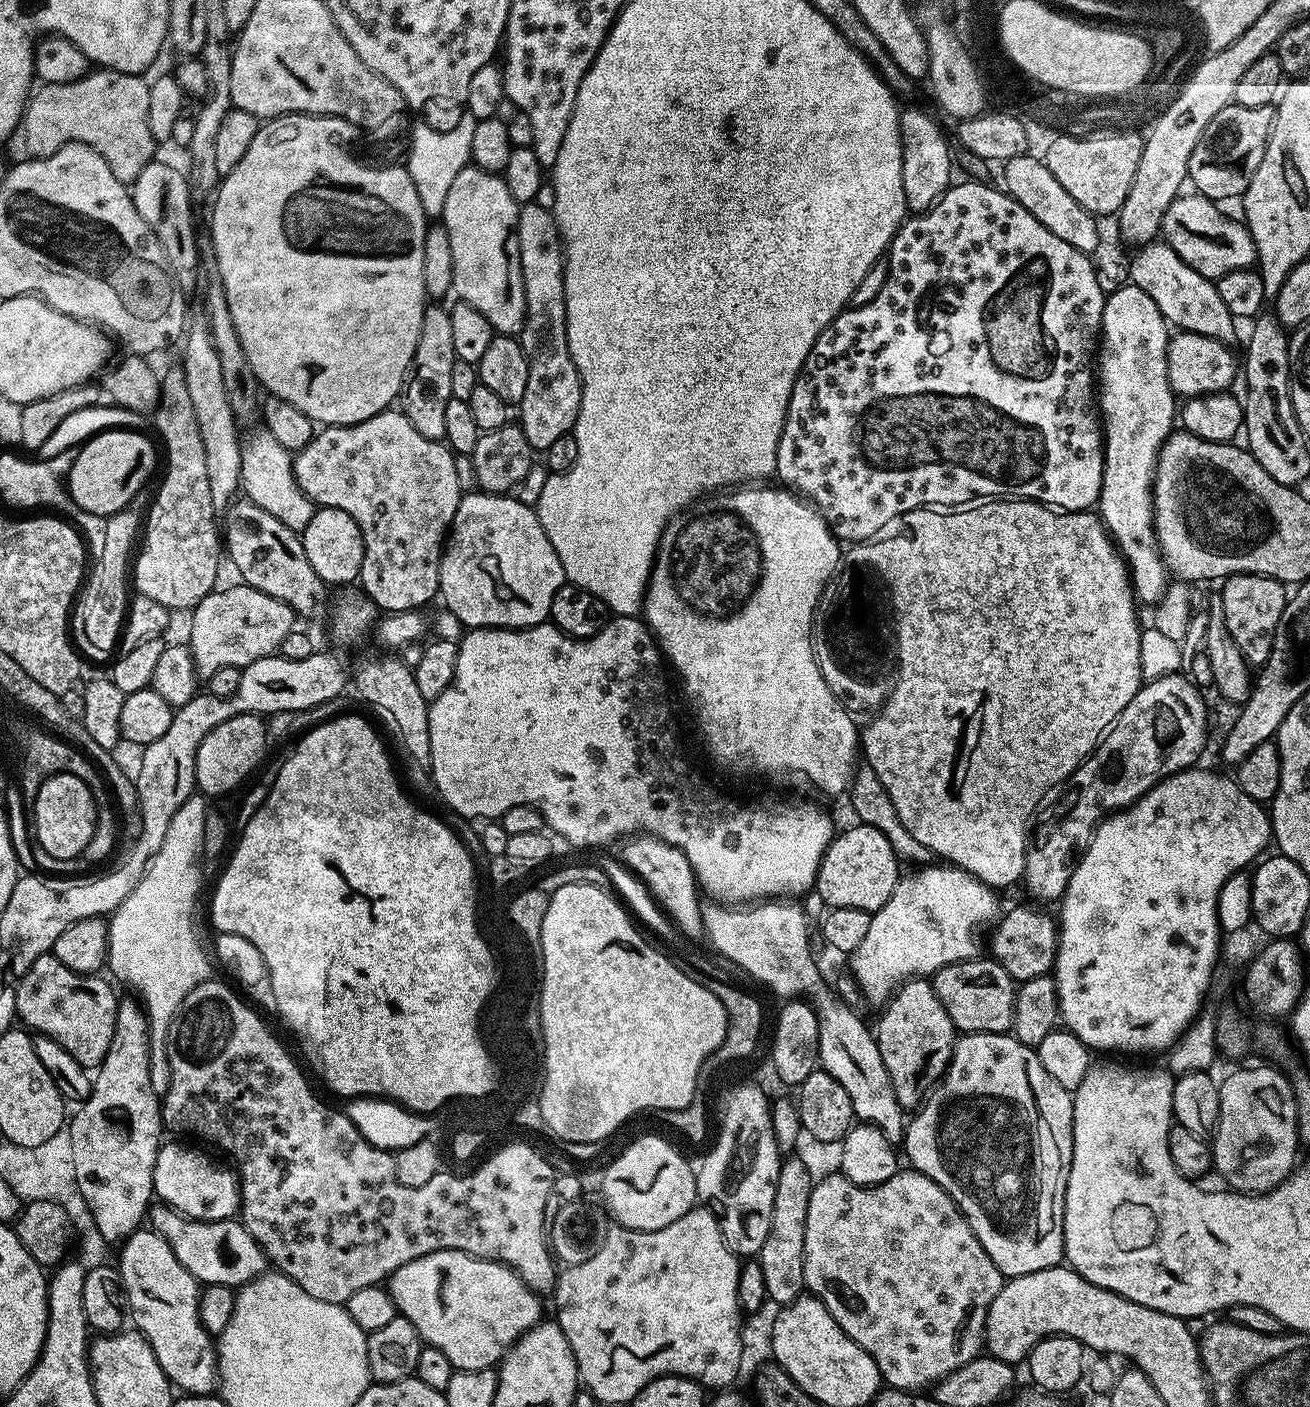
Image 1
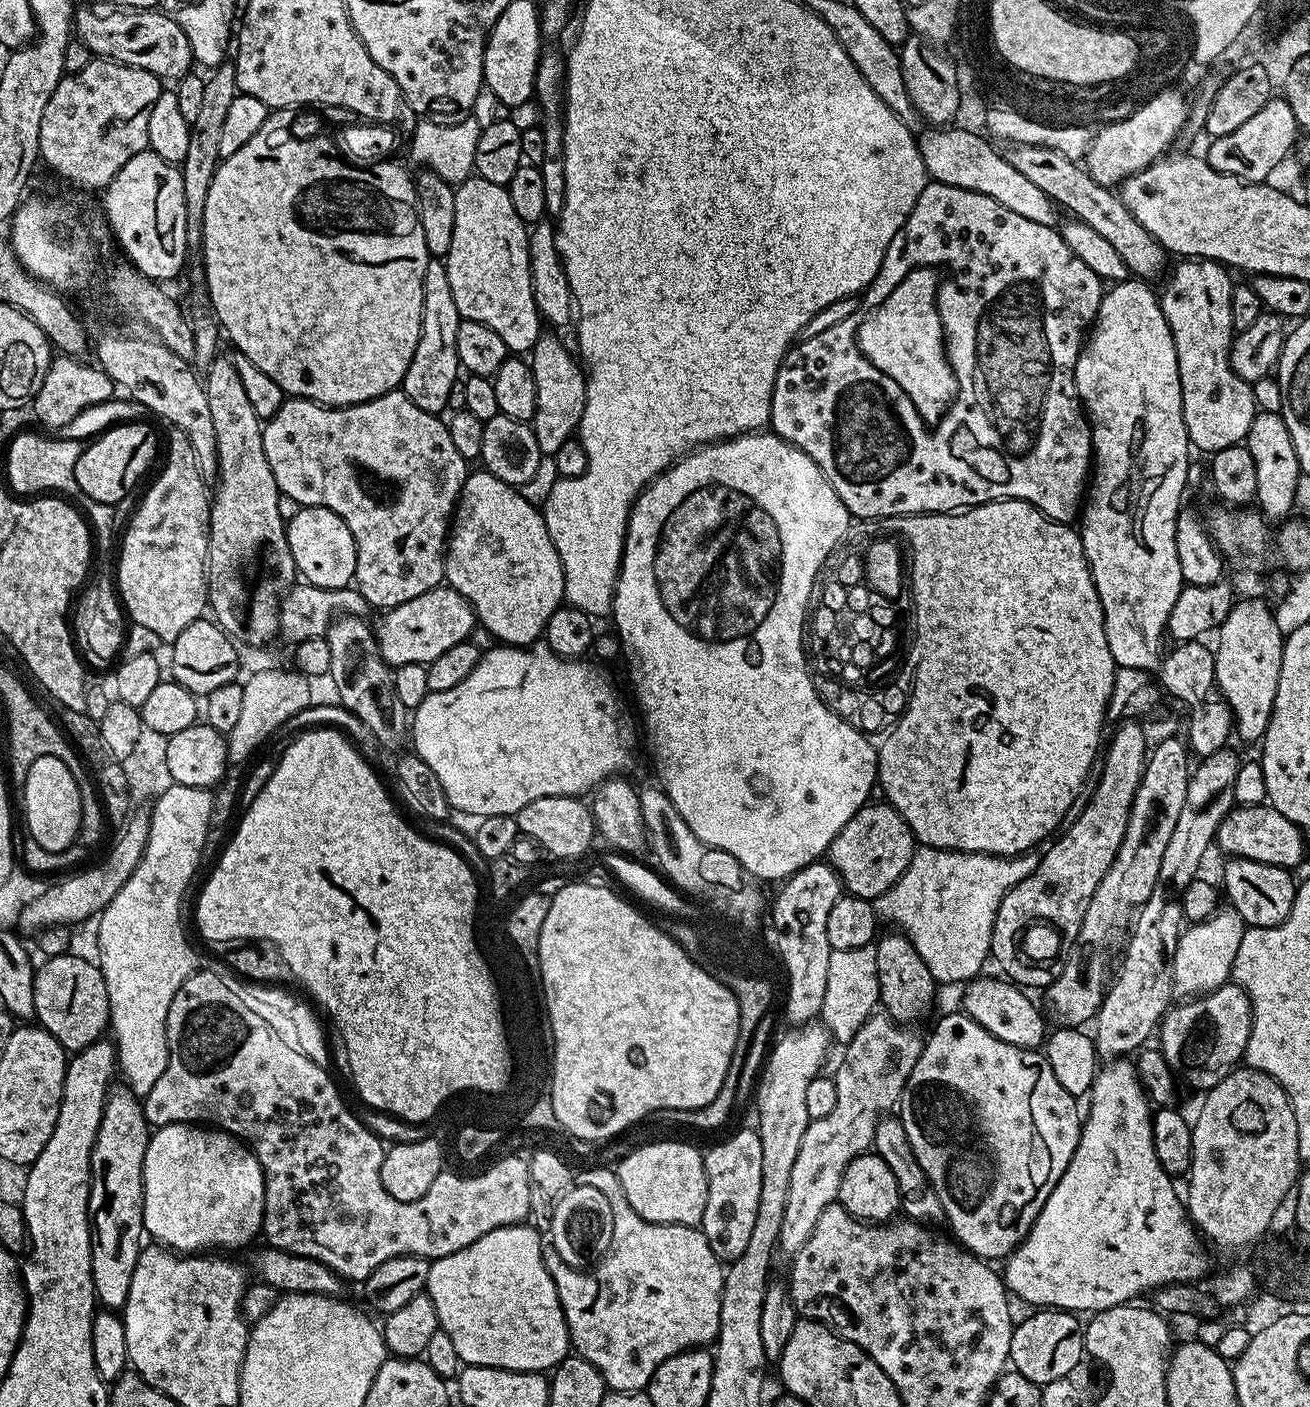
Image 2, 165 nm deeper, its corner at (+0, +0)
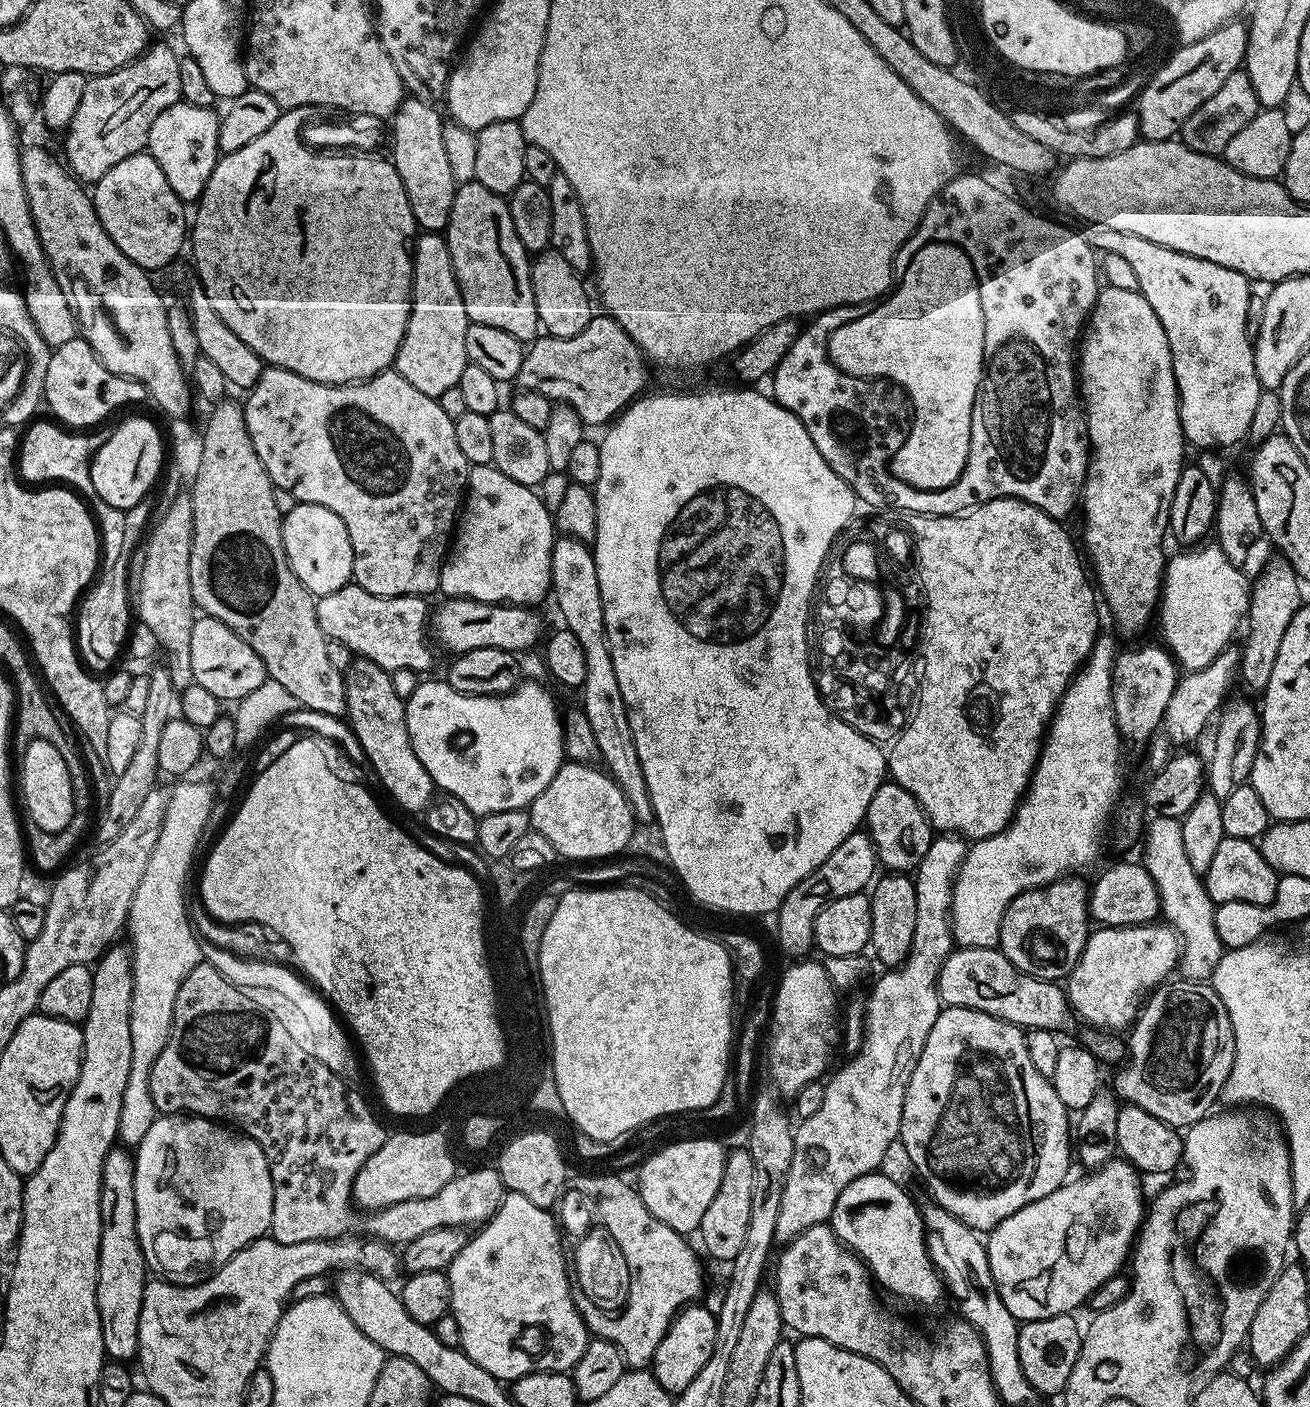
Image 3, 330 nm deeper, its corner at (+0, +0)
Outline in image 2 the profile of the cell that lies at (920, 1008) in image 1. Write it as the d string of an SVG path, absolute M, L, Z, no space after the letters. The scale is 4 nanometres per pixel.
M892 930L889 936L881 935L875 941L877 950L878 986L882 989L879 1003L883 1011L898 1024L915 1025L915 1020L927 1010L936 996L938 981L930 974L922 954L914 950L910 938L899 931Z

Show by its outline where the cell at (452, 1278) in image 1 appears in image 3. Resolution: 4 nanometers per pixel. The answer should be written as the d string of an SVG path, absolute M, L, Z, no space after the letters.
M508 1192L500 1209L477 1232L480 1233L464 1243L458 1258L446 1269L450 1278L450 1315L462 1330L460 1347L464 1353L501 1382L511 1382L531 1372L571 1373L578 1358L582 1358L582 1350L586 1350L590 1333L580 1317L578 1300L572 1297L570 1260L564 1257L557 1217L547 1208L534 1206L530 1198Z

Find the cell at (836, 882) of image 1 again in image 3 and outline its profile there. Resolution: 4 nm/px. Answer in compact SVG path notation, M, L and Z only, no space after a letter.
M885 782L870 798L870 806L866 817L866 831L872 837L876 847L876 859L884 864L889 873L908 874L917 868L926 858L926 850L930 850L934 839L934 829L928 821L923 806L902 786L894 782Z

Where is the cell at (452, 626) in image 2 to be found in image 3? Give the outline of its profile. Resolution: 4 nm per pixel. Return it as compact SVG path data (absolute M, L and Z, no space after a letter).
M465 596L444 598L441 601L437 608L435 605L431 609L430 632L435 643L449 648L452 654L483 648L521 654L520 652L534 647L536 643L537 647L545 635L544 620L536 613L537 609L532 606L487 604L481 600L467 600Z

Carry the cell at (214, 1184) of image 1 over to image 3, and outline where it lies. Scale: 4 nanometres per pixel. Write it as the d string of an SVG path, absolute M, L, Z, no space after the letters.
M160 1114L157 1115L155 1122L150 1126L150 1130L146 1130L144 1136L139 1137L137 1148L134 1148L134 1159L136 1165L134 1166L134 1206L136 1207L136 1225L138 1226L138 1242L142 1246L142 1254L144 1255L144 1263L157 1277L173 1282L184 1282L192 1276L195 1272L207 1273L209 1270L215 1270L224 1264L234 1254L238 1254L238 1250L242 1250L250 1242L261 1239L272 1227L272 1211L274 1210L274 1182L270 1178L270 1166L266 1162L266 1154L262 1154L262 1146L258 1146L258 1142L254 1142L241 1134L239 1131L233 1130L231 1127L225 1126L223 1123L215 1120L207 1120L204 1116L193 1116L191 1114Z

